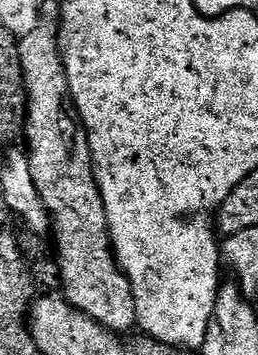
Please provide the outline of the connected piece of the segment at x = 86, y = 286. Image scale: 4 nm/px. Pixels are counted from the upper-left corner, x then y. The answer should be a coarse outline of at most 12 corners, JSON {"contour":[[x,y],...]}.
{"contour":[[56,31],[22,35],[25,153],[62,297],[134,331]]}

